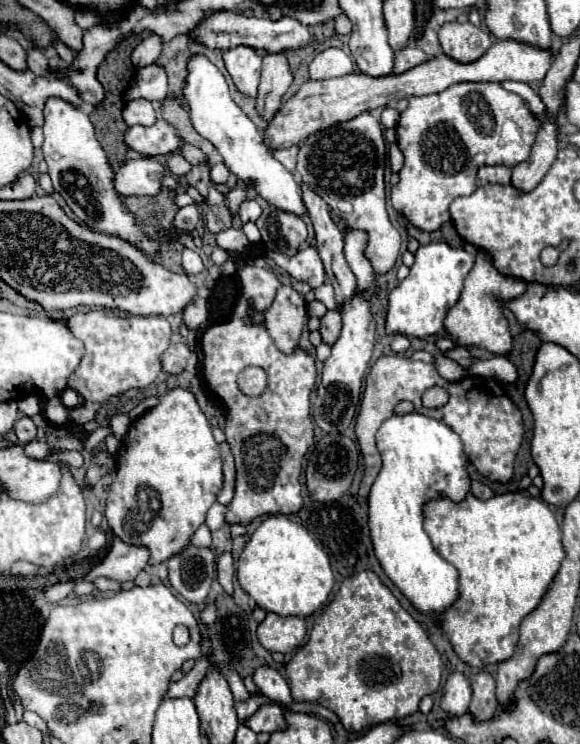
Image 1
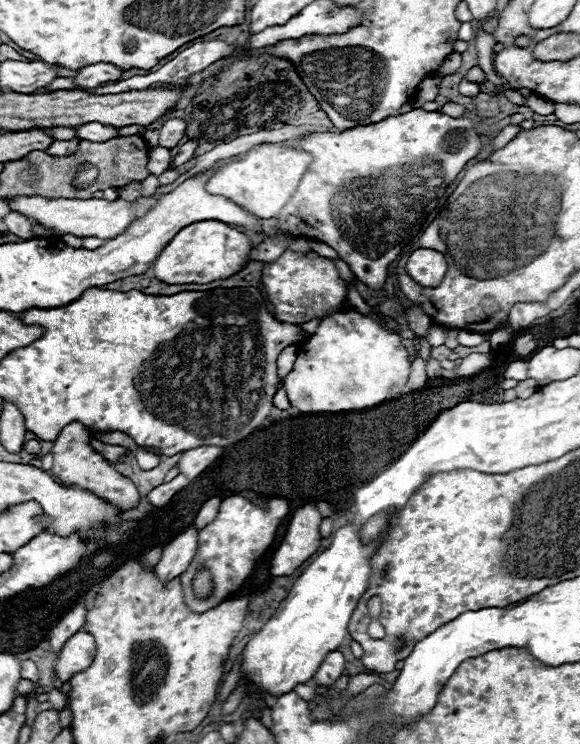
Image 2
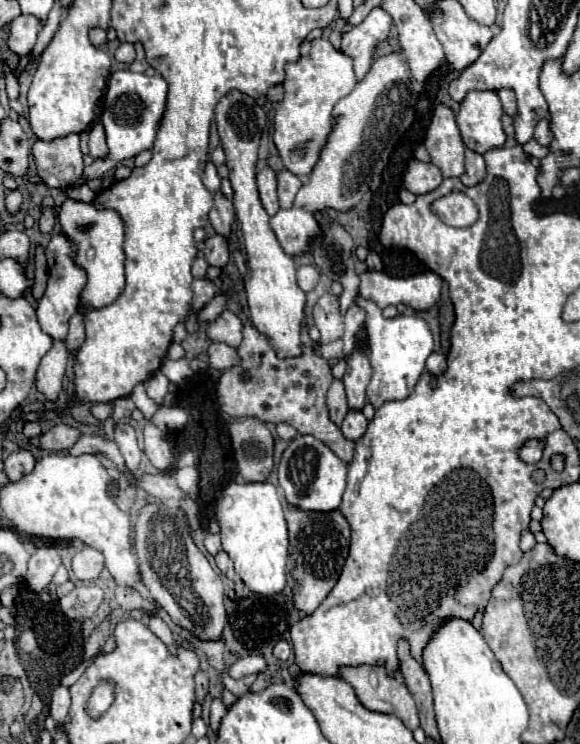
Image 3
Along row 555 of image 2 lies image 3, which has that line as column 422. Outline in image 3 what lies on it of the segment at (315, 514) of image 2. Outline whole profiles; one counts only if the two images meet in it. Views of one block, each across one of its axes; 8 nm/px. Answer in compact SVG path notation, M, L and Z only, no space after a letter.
M384 272L360 274L360 296L374 300L380 308L406 304L416 312L428 312L440 300L442 278L434 272L422 272L410 278L390 278Z

